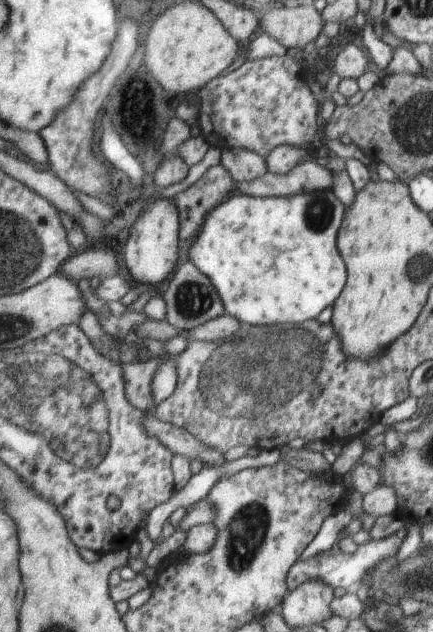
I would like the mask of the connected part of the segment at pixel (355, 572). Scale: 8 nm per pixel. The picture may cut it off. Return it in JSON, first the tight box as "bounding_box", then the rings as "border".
{"bounding_box":[288,525,406,592],"border":[[[404,525],[400,530],[396,530],[394,534],[375,540],[372,538],[370,542],[359,546],[358,551],[352,554],[344,553],[339,550],[333,550],[332,554],[320,554],[320,556],[311,557],[307,560],[298,560],[290,570],[288,585],[290,590],[298,588],[300,584],[308,582],[308,580],[324,580],[326,584],[332,584],[334,590],[344,588],[347,592],[352,591],[374,570],[378,568],[378,564],[382,564],[382,560],[390,560],[395,558],[398,548],[406,535]]]}

